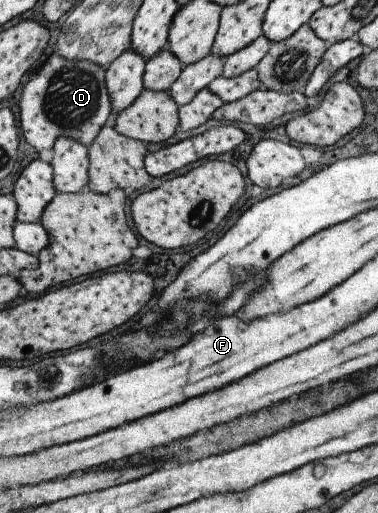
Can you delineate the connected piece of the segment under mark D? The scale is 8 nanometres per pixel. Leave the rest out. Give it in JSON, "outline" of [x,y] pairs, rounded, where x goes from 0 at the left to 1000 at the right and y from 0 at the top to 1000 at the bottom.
{"outline":[[[140,107],[119,119],[108,135],[79,148],[77,158],[61,170],[61,185],[50,197],[56,205],[50,240],[56,240],[53,255],[61,267],[93,294],[135,290],[146,273],[161,265],[204,273],[230,287],[241,283],[299,218],[280,172],[278,140],[278,131],[230,117],[180,117],[161,107]]]}

